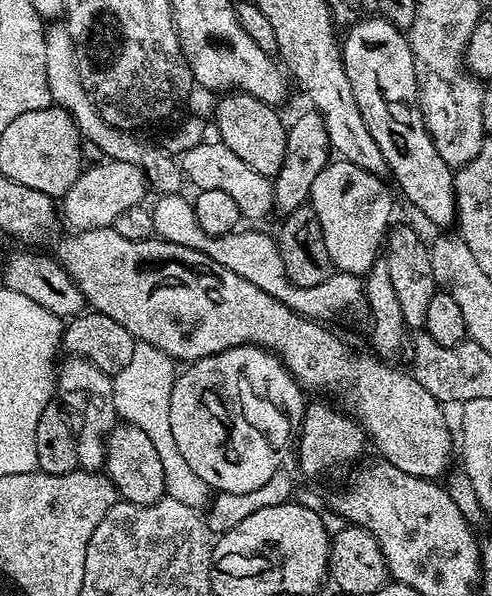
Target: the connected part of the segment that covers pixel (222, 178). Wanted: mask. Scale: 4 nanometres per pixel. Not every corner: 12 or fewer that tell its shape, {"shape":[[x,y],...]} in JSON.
{"shape":[[220,142],[180,156],[180,171],[198,190],[224,190],[243,221],[274,207],[271,177]]}

